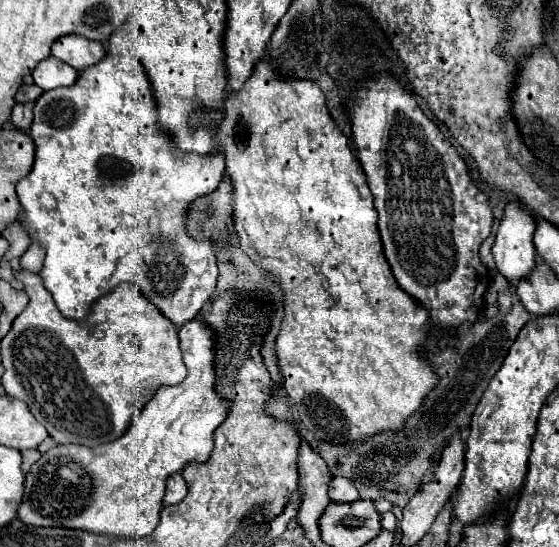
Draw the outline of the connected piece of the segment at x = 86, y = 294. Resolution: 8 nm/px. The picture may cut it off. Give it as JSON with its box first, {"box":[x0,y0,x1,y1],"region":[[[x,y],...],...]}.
{"box":[16,28,224,326],"region":[[[124,28],[116,30],[110,36],[110,40],[106,42],[106,58],[102,58],[102,62],[82,70],[80,76],[78,76],[78,82],[74,86],[48,90],[36,100],[34,122],[32,122],[28,134],[34,140],[34,146],[36,146],[36,162],[32,166],[32,172],[16,184],[16,192],[18,192],[18,198],[20,198],[22,208],[24,208],[22,226],[26,228],[28,236],[32,240],[40,242],[46,248],[46,260],[44,260],[44,268],[42,268],[40,276],[44,280],[46,290],[50,290],[50,294],[54,296],[54,302],[56,302],[58,310],[66,318],[82,320],[84,314],[88,314],[90,304],[94,300],[108,294],[112,288],[116,288],[122,282],[134,282],[134,284],[140,286],[142,294],[176,326],[182,326],[182,324],[194,320],[198,316],[198,312],[202,310],[202,306],[214,294],[216,278],[218,278],[218,266],[216,266],[216,256],[214,256],[214,250],[212,250],[212,240],[194,240],[188,234],[186,214],[188,214],[194,198],[202,198],[206,194],[212,194],[218,188],[218,184],[224,176],[224,154],[220,150],[212,156],[198,156],[198,154],[190,154],[190,152],[180,152],[178,148],[172,146],[174,144],[172,136],[158,126],[158,110],[156,110],[156,100],[152,96],[150,80],[144,72],[142,62],[130,52]]]}

